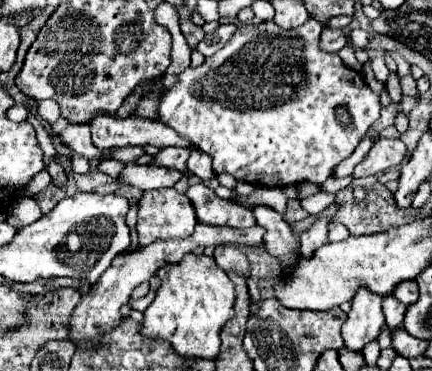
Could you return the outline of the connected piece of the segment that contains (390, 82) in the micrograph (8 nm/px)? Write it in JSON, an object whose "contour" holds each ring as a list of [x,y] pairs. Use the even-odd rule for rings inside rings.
{"contour":[[[390,72],[388,78],[386,78],[386,86],[388,86],[388,94],[392,98],[392,102],[398,102],[402,98],[402,90],[400,90],[400,84],[398,84],[398,74],[396,72]]]}

